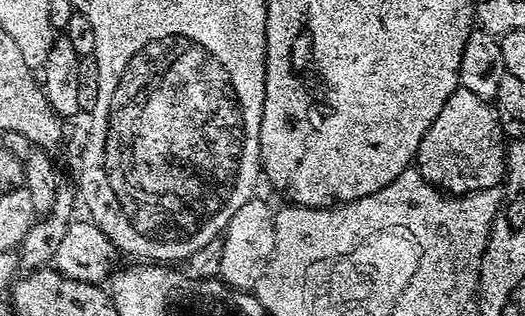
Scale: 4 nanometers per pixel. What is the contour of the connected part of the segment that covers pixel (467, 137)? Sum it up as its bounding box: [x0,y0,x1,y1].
[415,89,507,197]

